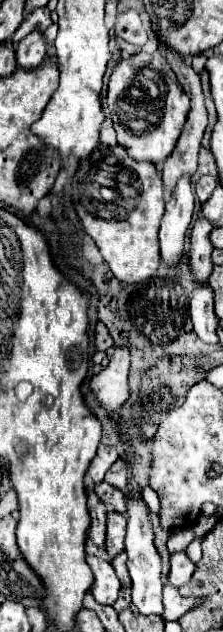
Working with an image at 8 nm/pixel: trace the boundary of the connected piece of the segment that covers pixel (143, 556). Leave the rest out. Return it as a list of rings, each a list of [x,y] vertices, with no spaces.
[[[135,490],[127,492],[127,536],[125,536],[125,552],[127,552],[127,568],[133,582],[133,604],[141,614],[161,614],[163,616],[163,604],[161,604],[161,556],[153,544],[155,532],[149,522],[147,506],[145,502],[135,494]]]

